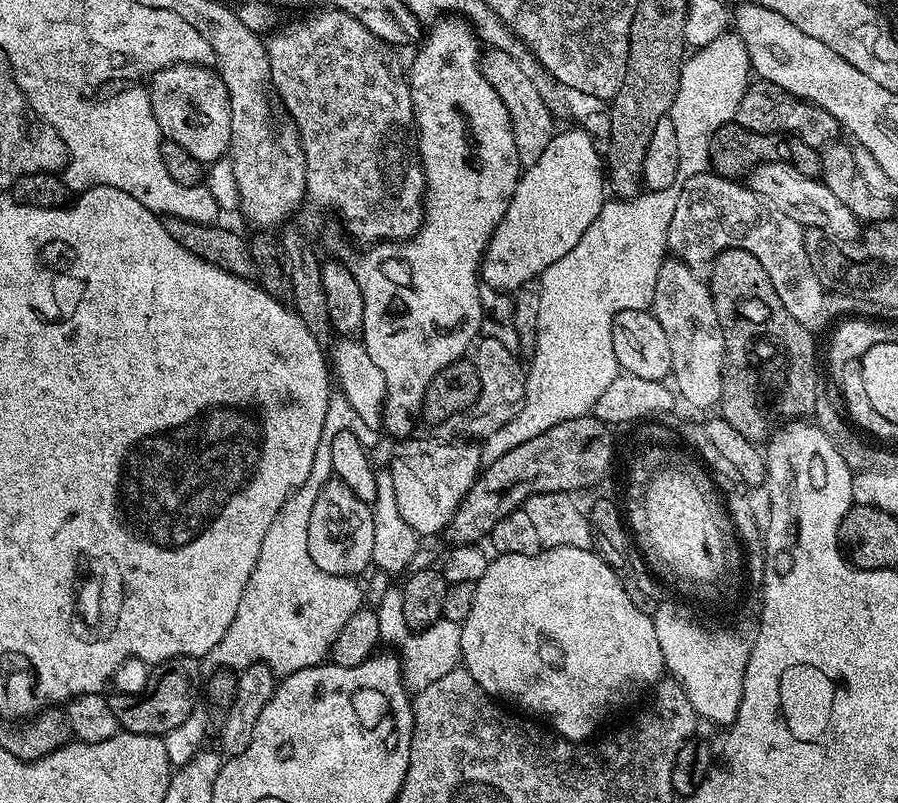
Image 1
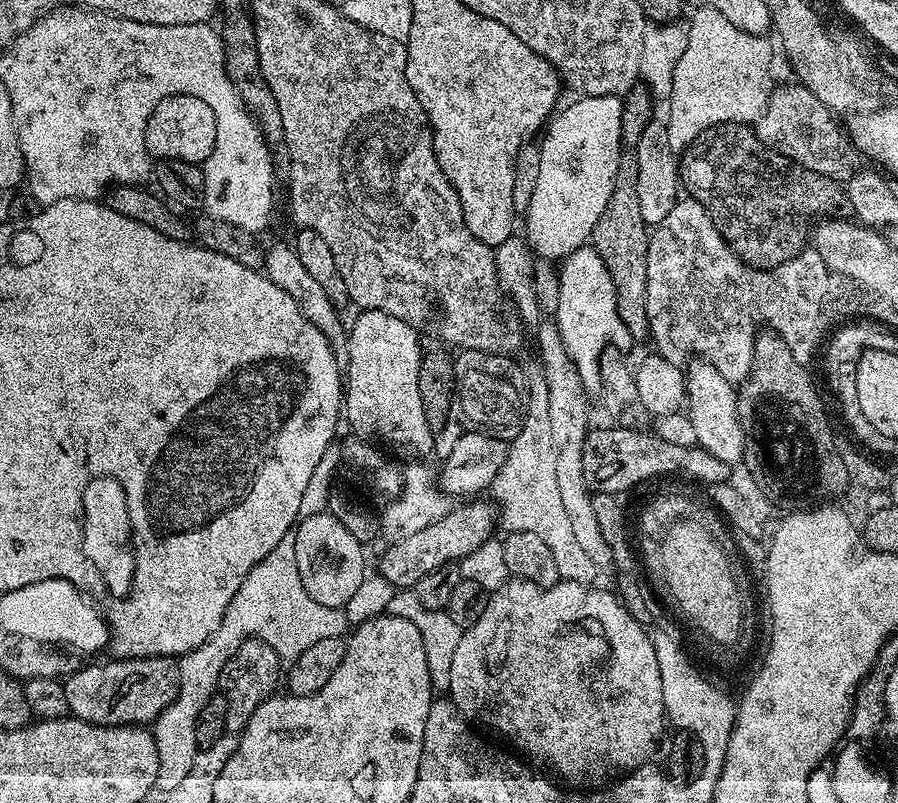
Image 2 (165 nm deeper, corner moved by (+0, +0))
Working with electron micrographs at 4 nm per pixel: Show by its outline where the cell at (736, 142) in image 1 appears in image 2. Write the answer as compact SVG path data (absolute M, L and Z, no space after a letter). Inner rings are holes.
M719 124L710 130L706 130L700 135L699 141L684 149L678 160L680 170L680 184L682 185L689 197L700 203L712 215L712 221L720 227L720 233L724 235L726 243L732 247L732 253L748 265L749 268L761 269L768 264L776 264L777 261L784 260L784 257L792 255L796 248L800 247L800 242L804 238L804 230L806 226L810 226L817 218L836 218L841 215L840 211L848 208L848 193L845 185L838 180L831 180L822 174L814 174L814 170L806 170L802 166L798 166L790 158L786 158L782 154L768 148L756 137L755 127L747 124Z

